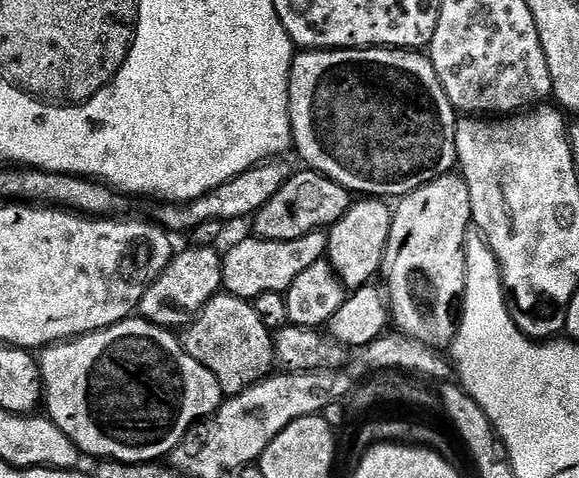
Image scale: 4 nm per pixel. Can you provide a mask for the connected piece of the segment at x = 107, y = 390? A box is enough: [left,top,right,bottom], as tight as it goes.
[40,316,224,462]

